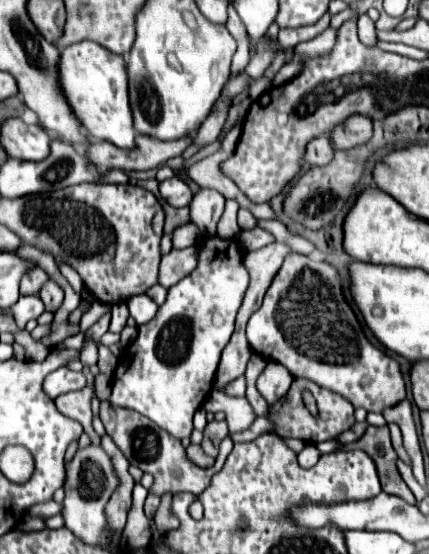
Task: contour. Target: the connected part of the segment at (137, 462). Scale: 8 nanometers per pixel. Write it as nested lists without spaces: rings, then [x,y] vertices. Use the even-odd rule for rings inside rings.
[[[102,402],[100,420],[106,428],[106,434],[114,440],[114,444],[120,448],[120,452],[126,456],[126,460],[132,466],[138,466],[142,472],[150,472],[154,476],[154,486],[150,488],[154,494],[164,494],[164,492],[200,494],[210,484],[212,476],[224,466],[224,462],[226,462],[226,458],[228,458],[234,446],[230,436],[224,438],[219,446],[219,454],[215,459],[215,464],[212,468],[204,470],[204,468],[194,466],[186,458],[186,452],[184,452],[184,446],[180,444],[180,440],[176,440],[174,436],[164,432],[160,426],[152,424],[152,420],[148,420],[146,416],[142,416],[138,412],[114,408],[108,402]]]

